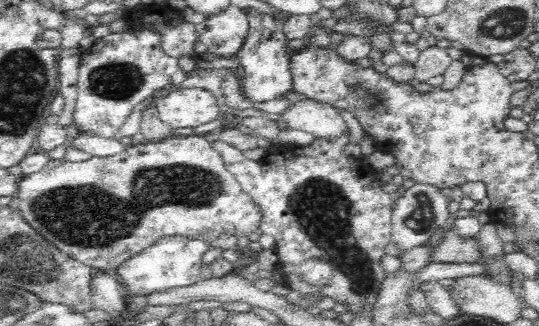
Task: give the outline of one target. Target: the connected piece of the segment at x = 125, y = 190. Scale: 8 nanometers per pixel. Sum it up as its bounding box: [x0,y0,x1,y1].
[16,134,265,275]

